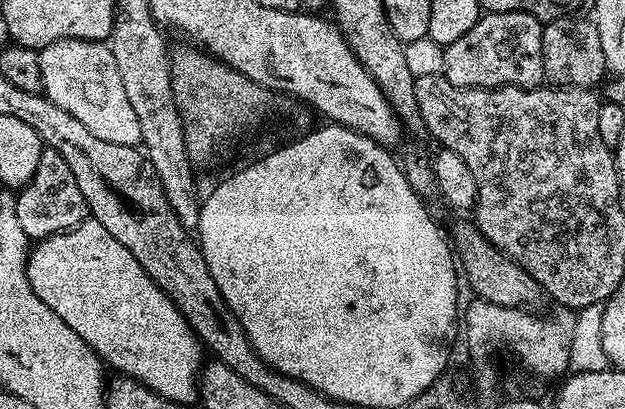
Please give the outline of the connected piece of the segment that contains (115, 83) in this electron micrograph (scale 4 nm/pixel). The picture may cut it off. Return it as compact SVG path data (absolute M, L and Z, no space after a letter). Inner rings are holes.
M64 38L40 47L39 66L41 68L41 90L45 97L55 104L64 106L75 120L80 120L91 132L91 136L99 136L99 140L107 140L111 144L137 146L141 140L139 116L135 116L135 108L131 108L131 100L123 88L123 76L119 76L119 64L115 64L112 45L105 42L92 42L86 38Z

